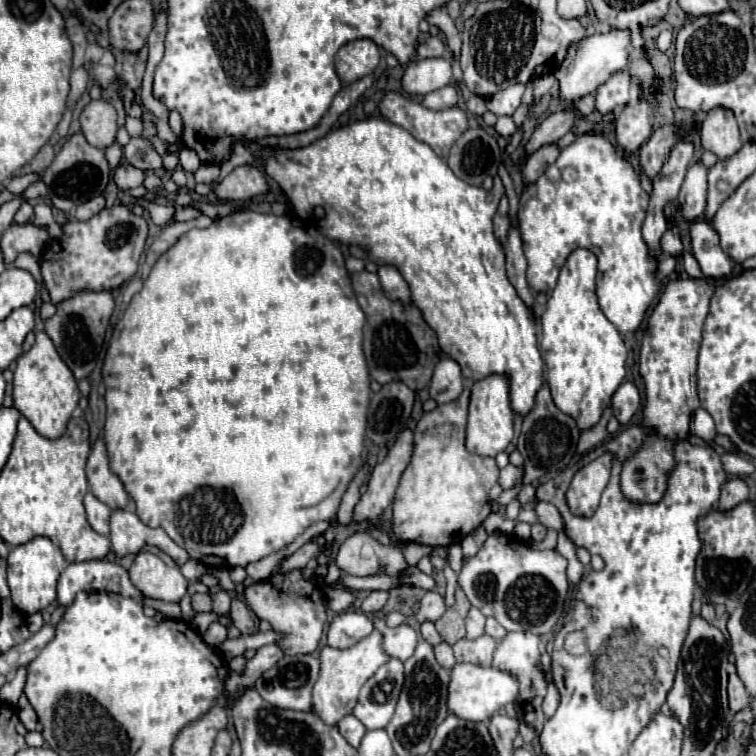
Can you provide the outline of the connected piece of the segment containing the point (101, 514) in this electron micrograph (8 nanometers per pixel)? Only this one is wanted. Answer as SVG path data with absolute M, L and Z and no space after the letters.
M90 492L84 496L84 508L86 508L86 514L88 514L88 524L96 532L108 534L108 520L110 520L112 510L104 502L100 502L96 496L92 496Z

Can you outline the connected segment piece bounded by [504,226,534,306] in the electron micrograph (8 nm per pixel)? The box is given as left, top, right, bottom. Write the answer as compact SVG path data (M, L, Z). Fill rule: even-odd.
M510 226L504 248L506 248L506 272L508 272L508 280L518 290L520 298L526 304L532 306L534 298L532 298L532 294L528 290L528 284L526 284L526 258L522 254L522 240L520 240L518 226Z

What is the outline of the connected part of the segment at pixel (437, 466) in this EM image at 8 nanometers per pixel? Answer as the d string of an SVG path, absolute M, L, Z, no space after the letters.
M470 386L448 404L426 412L414 436L412 462L402 474L396 498L392 530L402 542L426 546L450 546L476 530L490 514L490 488L498 482L494 458L470 454L464 446Z

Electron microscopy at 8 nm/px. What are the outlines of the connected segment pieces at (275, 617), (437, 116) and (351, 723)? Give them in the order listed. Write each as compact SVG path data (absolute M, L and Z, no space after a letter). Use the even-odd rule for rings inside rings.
M292 570L288 574L272 574L266 582L258 582L246 588L244 598L260 620L268 620L274 632L280 632L284 638L278 642L284 654L312 654L322 638L326 624L326 604L324 594L318 588L316 578L304 580L300 570ZM304 590L310 590L310 596Z
M388 92L382 102L380 102L380 114L382 118L386 118L388 122L394 122L398 126L402 126L404 130L408 130L414 138L418 138L420 142L426 142L438 156L446 158L446 154L450 152L450 146L460 138L460 134L468 128L468 116L462 108L454 106L448 110L430 110L424 108L418 100L410 100L398 92Z
M346 716L346 718L342 718L342 720L338 722L338 728L342 730L342 736L344 736L354 748L360 746L362 736L366 734L364 724L362 724L356 716Z

